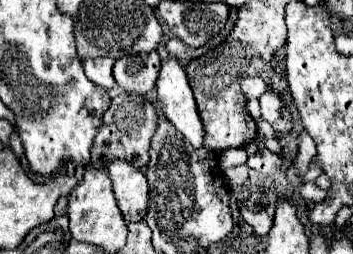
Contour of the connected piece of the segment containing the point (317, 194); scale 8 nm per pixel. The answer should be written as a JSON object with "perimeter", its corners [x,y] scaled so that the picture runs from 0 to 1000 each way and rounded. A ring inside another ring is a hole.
{"perimeter":[[[864,717],[847,736],[850,768],[867,787],[907,795],[921,783],[926,756],[895,732],[890,717]]]}

